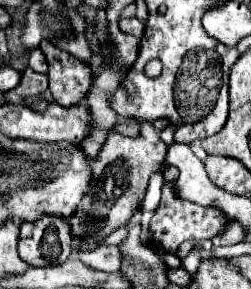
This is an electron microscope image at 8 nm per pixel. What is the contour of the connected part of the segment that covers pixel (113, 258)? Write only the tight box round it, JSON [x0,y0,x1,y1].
[76,246,120,272]

